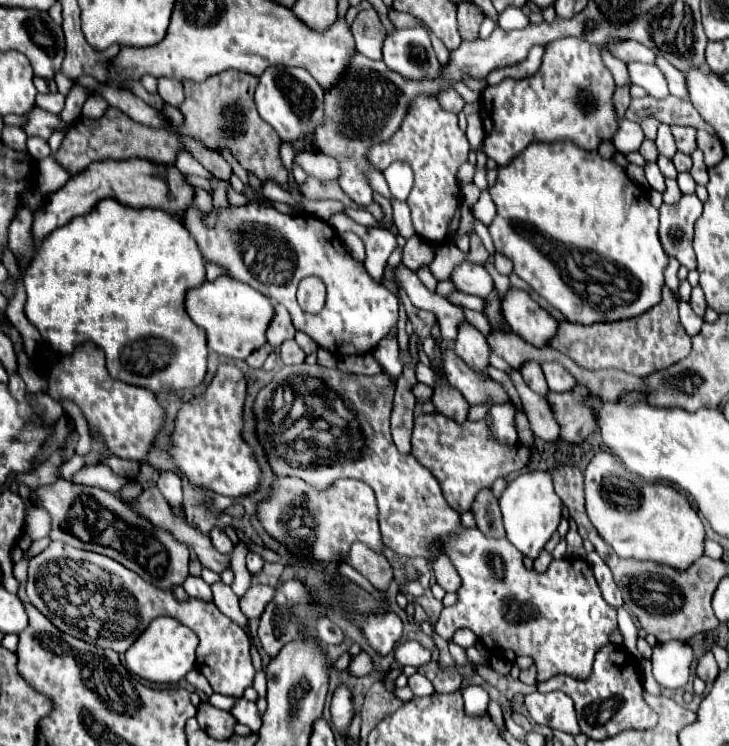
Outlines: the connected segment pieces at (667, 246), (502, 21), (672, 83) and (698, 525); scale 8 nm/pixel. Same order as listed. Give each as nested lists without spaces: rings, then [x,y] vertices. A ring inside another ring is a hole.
[[[684,194],[676,204],[660,206],[660,242],[664,252],[674,256],[688,270],[696,268],[692,248],[694,222],[702,214],[702,202],[696,194]]]
[[[506,8],[506,12],[502,12],[498,18],[498,26],[506,32],[522,30],[528,26],[528,16],[520,8]]]
[[[658,58],[656,60],[656,66],[660,66],[664,70],[664,74],[668,76],[668,88],[670,88],[670,94],[676,96],[676,98],[688,98],[688,88],[686,88],[686,76],[684,72],[676,70],[672,64],[668,64],[668,60],[664,58]]]
[[[598,452],[588,468],[584,470],[586,478],[586,510],[590,522],[598,534],[616,550],[620,558],[638,558],[638,560],[656,560],[674,568],[686,568],[696,558],[704,554],[704,526],[690,506],[688,498],[668,484],[650,484],[640,476],[628,472],[624,464],[610,452]]]

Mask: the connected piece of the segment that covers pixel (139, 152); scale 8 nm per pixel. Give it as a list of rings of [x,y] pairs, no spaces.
[[[108,108],[106,114],[100,120],[76,120],[72,128],[66,132],[58,152],[56,160],[70,168],[72,172],[84,170],[90,162],[96,160],[126,160],[126,158],[146,158],[156,164],[174,164],[176,152],[182,148],[178,134],[172,134],[168,130],[154,130],[144,124],[134,122],[130,116],[126,116],[118,108]]]

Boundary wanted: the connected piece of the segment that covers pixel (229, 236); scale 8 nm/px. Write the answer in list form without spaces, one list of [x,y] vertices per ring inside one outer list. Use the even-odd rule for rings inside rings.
[[[258,202],[228,206],[222,212],[216,208],[202,212],[192,204],[182,220],[206,262],[220,266],[232,278],[250,284],[264,296],[286,306],[294,328],[306,332],[336,358],[374,350],[388,334],[388,328],[398,320],[398,298],[386,286],[376,284],[368,276],[364,264],[356,264],[356,260],[344,252],[336,230],[332,240],[328,222],[316,220],[310,214],[282,214]],[[306,276],[318,276],[326,286],[326,304],[318,314],[306,314],[296,302],[298,282]]]

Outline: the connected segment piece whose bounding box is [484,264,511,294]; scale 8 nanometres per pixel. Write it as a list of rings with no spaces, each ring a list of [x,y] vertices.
[[[484,264],[486,268],[488,268],[488,272],[492,274],[492,278],[494,278],[494,282],[496,282],[496,288],[500,294],[506,294],[508,290],[510,290],[510,280],[508,276],[502,276],[499,272],[496,272],[496,268],[494,266],[490,266],[490,264]]]

